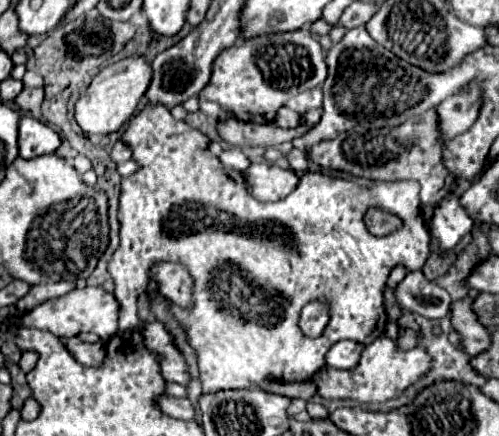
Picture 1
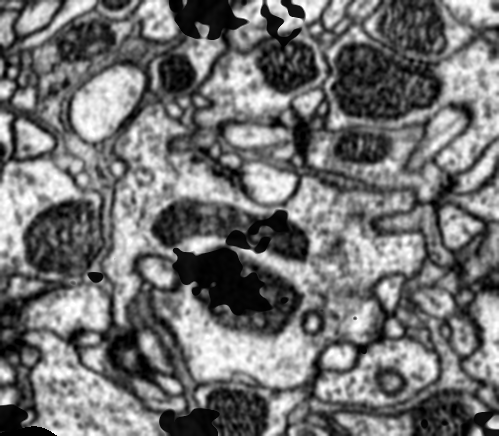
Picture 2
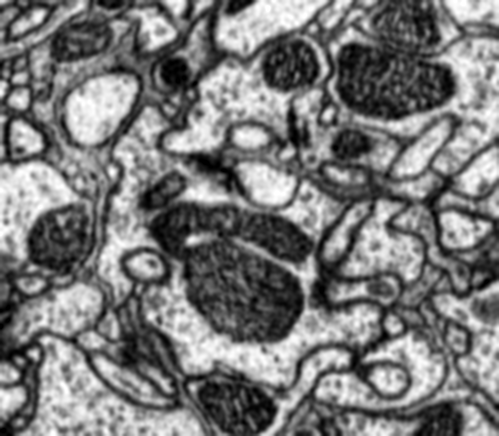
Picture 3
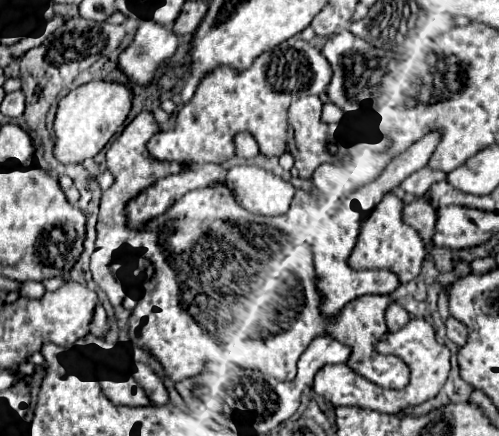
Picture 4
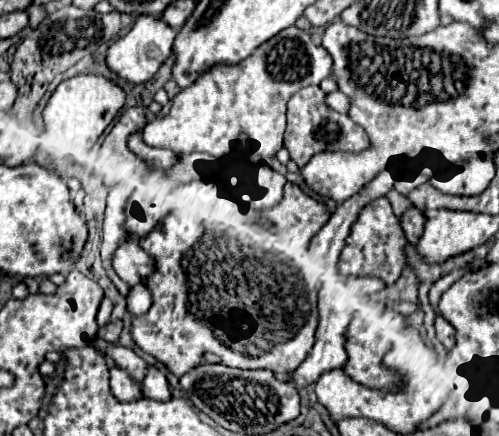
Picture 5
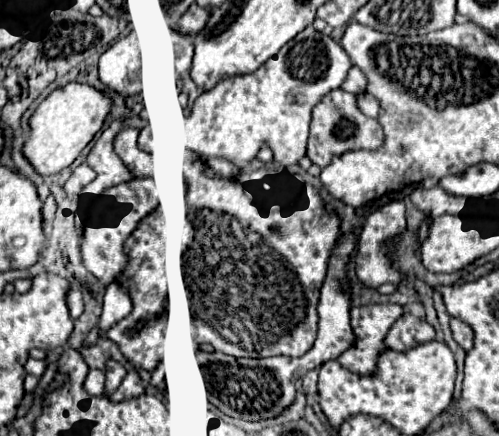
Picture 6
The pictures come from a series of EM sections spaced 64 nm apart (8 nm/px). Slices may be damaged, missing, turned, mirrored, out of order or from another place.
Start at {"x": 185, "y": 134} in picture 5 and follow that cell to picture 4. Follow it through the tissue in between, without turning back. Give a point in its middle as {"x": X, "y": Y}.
{"x": 229, "y": 101}

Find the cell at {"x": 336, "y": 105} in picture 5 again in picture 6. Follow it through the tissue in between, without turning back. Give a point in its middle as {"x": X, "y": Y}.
{"x": 368, "y": 104}

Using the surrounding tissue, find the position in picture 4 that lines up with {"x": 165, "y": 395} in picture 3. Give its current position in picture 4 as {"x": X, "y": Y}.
{"x": 162, "y": 401}

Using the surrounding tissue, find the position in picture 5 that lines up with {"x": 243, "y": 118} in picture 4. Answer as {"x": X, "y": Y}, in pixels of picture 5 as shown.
{"x": 239, "y": 108}

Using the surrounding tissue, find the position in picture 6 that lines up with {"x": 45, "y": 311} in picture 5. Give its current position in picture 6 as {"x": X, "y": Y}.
{"x": 19, "y": 310}

